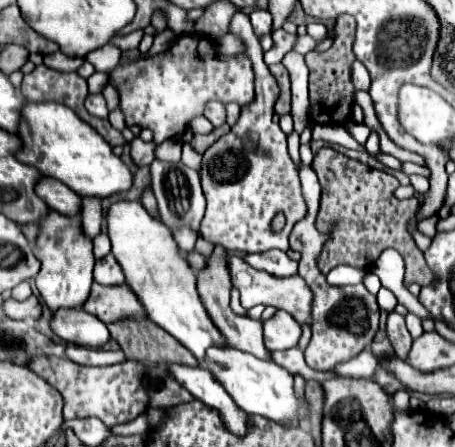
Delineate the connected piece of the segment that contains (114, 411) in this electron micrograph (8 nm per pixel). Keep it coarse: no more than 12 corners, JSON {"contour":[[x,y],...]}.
{"contour":[[32,357],[30,369],[64,397],[64,419],[108,427],[148,407],[144,365],[80,367]]}

